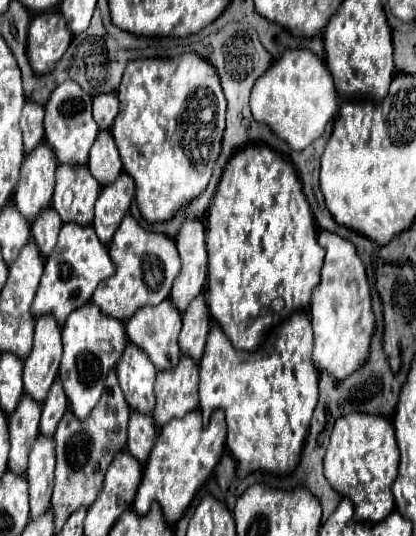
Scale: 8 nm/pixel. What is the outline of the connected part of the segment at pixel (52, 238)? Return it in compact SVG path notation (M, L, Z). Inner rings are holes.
M46 209L38 215L38 219L32 223L32 237L36 241L36 247L42 257L48 257L58 241L58 231L62 227L62 219L54 209Z

